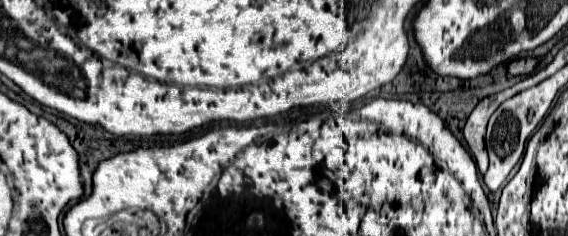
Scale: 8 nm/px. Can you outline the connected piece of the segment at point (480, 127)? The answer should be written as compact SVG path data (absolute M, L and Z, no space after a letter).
M490 95L486 99L482 99L474 111L470 113L466 125L464 125L464 139L468 143L468 149L472 153L472 157L476 159L476 165L478 165L478 171L484 175L486 169L488 169L489 159L488 152L485 145L486 125L488 125L488 119L490 115L498 109L500 105L500 95Z

